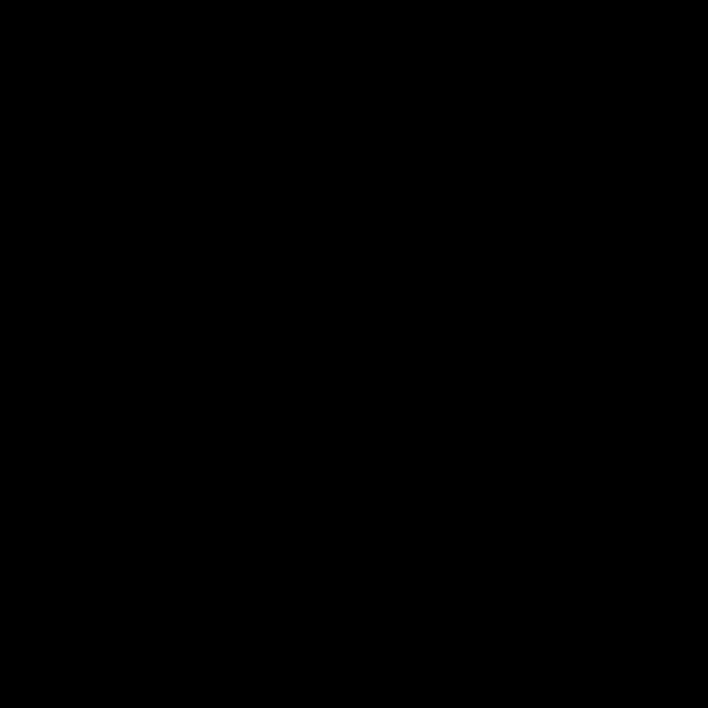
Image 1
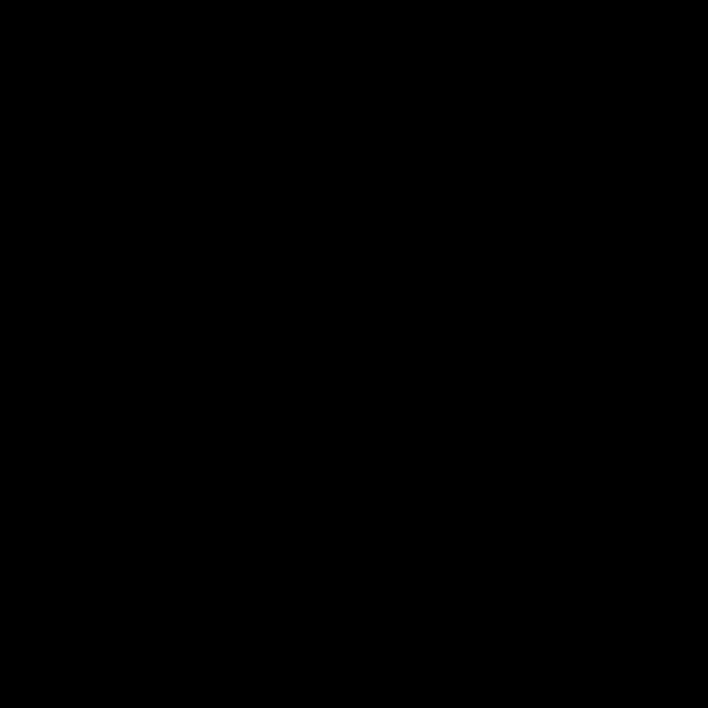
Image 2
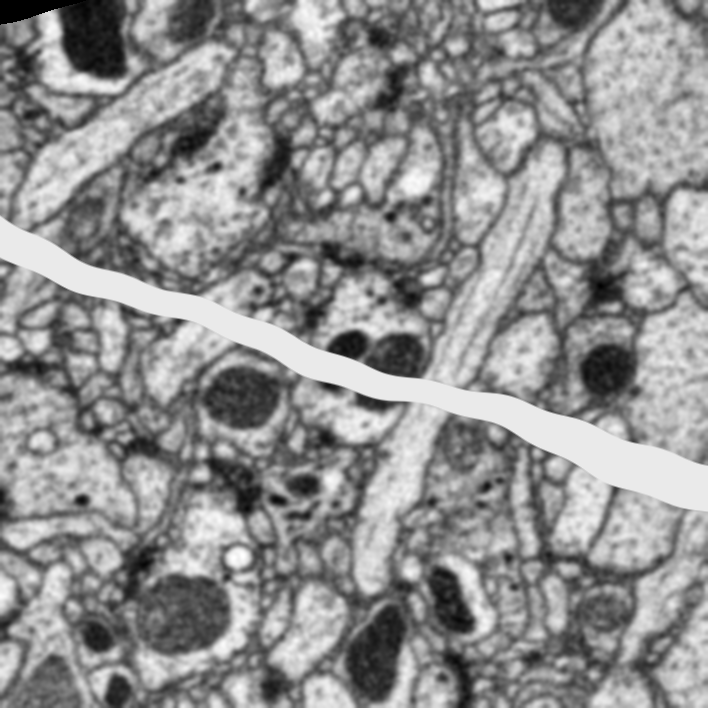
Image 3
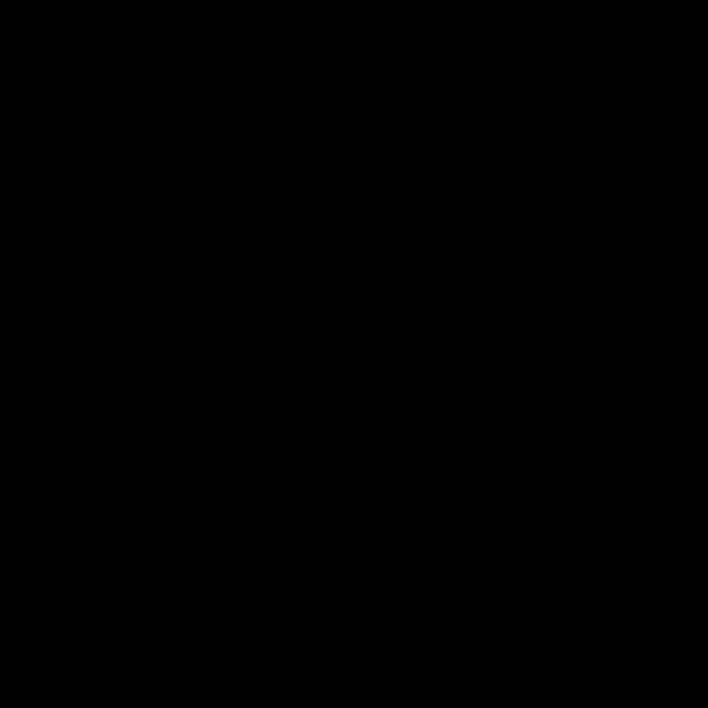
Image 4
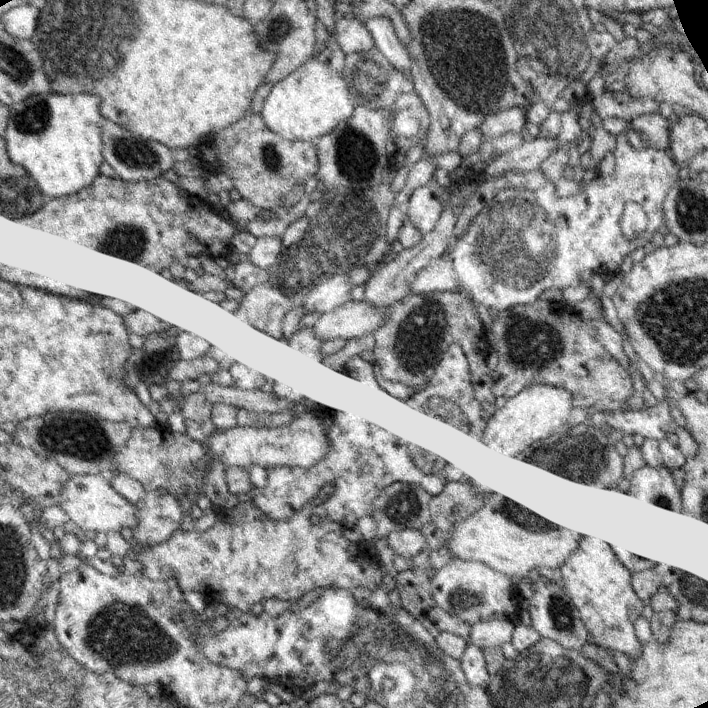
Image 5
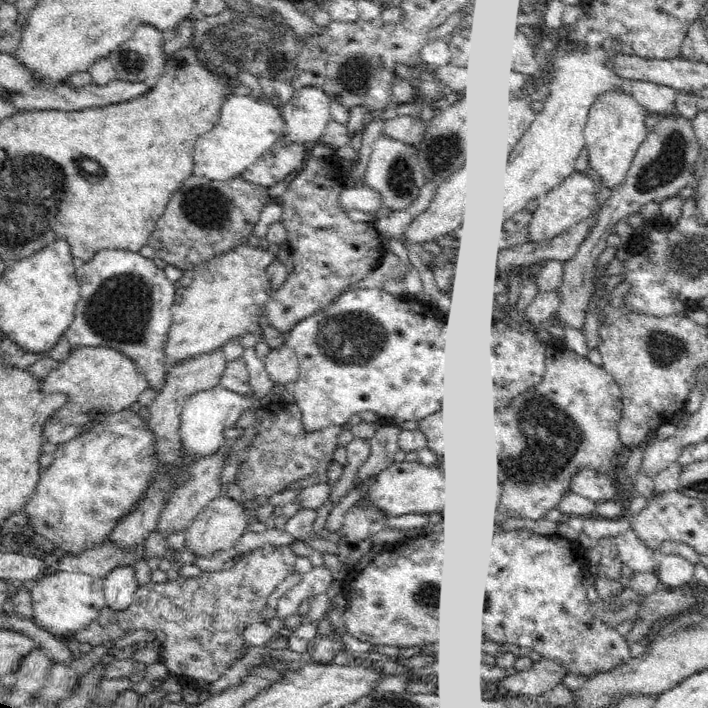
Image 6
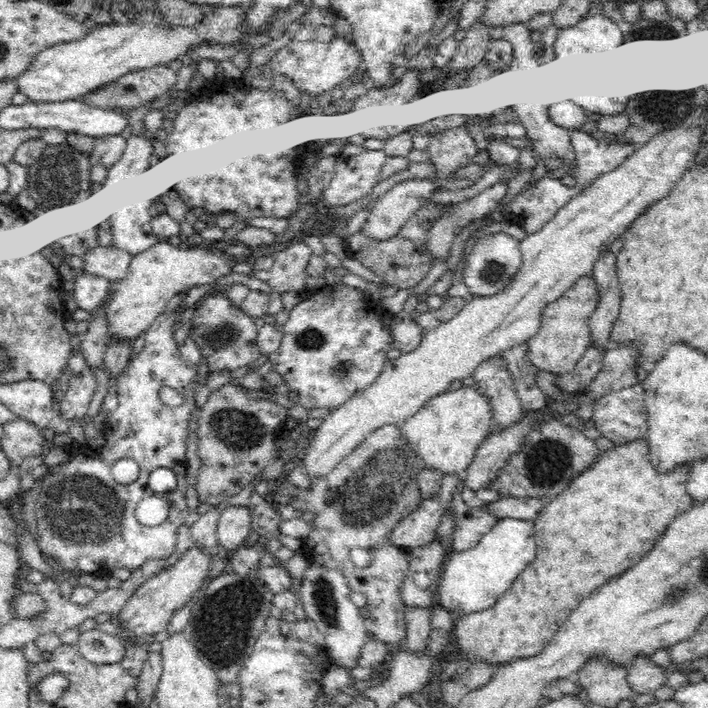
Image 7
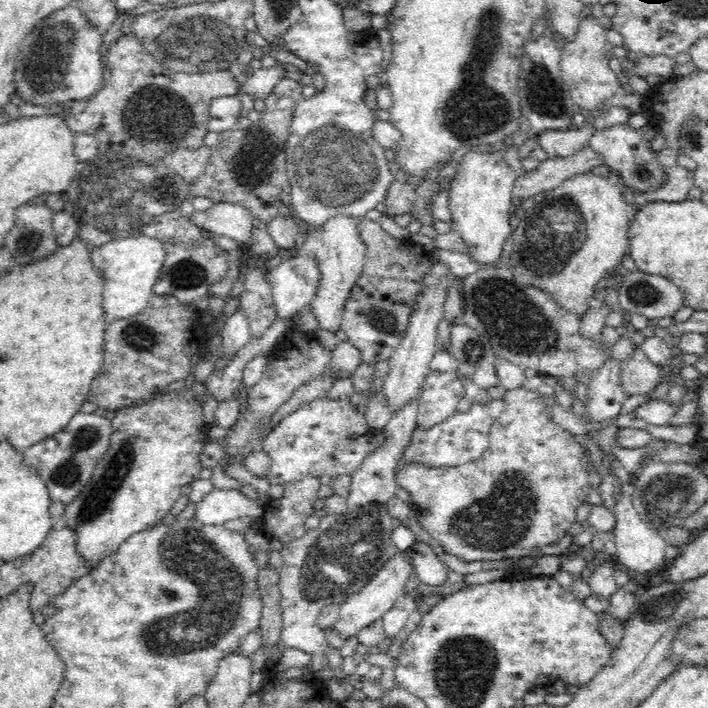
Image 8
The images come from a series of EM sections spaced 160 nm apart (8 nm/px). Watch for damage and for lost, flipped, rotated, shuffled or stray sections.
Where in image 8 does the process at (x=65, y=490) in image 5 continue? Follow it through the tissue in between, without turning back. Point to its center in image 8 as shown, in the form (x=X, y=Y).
(x=375, y=600)

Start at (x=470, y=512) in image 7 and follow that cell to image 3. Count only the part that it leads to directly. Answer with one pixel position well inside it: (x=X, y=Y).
(x=549, y=496)

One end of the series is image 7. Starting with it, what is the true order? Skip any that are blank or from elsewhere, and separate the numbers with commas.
7, 3, 6, 8, 5

